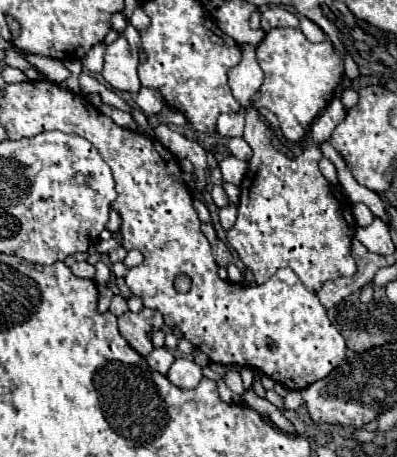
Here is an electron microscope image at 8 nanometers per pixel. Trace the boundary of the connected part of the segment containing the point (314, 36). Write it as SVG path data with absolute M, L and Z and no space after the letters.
M301 18L301 30L309 42L323 42L325 40L325 32L315 22L311 22L309 18Z

